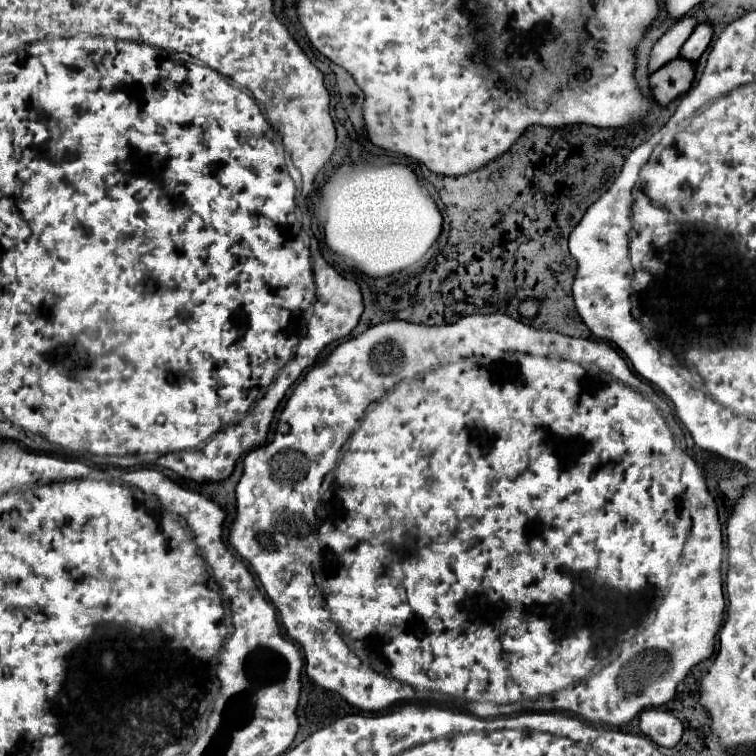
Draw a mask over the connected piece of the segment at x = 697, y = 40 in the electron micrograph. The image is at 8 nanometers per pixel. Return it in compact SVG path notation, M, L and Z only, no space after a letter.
M697 24L693 34L687 38L685 46L681 48L679 56L689 60L689 62L697 62L701 58L701 54L705 52L705 48L709 46L711 36L713 36L713 30L709 24Z

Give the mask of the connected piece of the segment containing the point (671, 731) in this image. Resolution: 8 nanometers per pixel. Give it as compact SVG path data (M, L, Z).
M647 708L639 714L639 728L657 746L665 746L665 748L673 748L683 736L681 720L657 708Z

